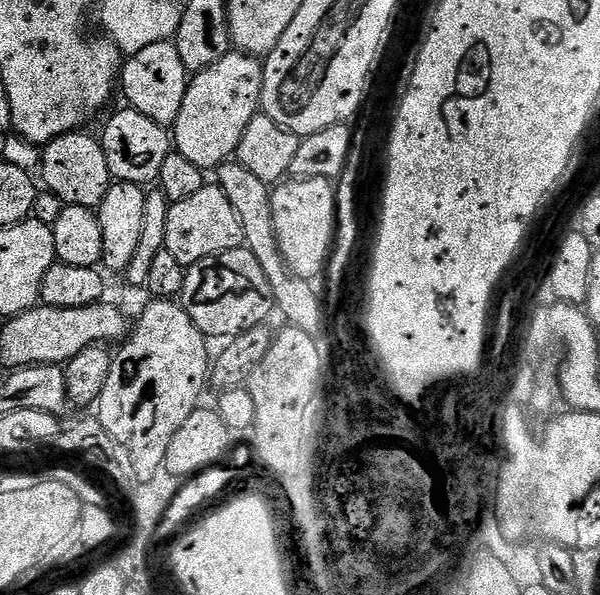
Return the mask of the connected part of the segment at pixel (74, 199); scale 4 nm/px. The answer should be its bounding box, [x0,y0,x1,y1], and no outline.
[39,130,111,210]

